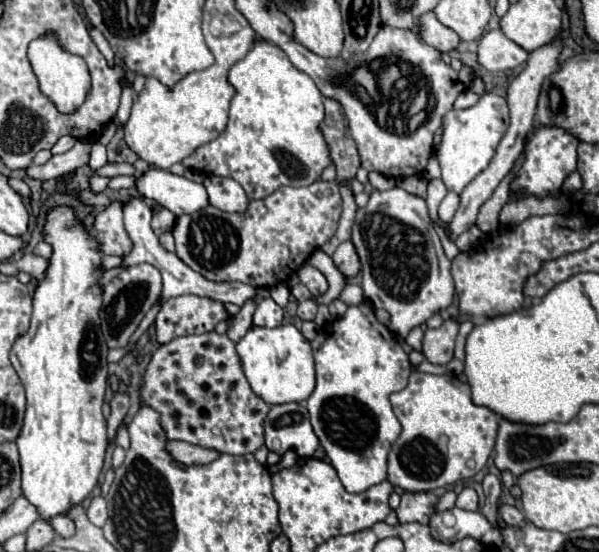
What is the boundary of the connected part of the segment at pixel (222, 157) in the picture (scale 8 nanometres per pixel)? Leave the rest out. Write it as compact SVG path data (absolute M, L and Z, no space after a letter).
M261 38L253 44L247 56L229 70L229 82L235 86L237 94L231 100L229 124L225 132L221 132L213 142L197 148L183 160L183 164L207 176L237 180L251 200L267 198L281 186L309 186L317 182L321 172L331 164L331 158L319 128L325 118L325 110L323 94L315 82L305 72L297 70L279 46L273 46L273 42L265 42Z

